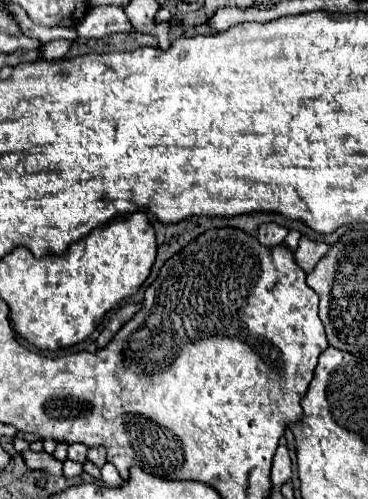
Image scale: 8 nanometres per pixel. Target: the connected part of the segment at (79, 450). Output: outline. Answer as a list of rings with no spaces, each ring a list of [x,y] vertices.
[[[72,443],[72,445],[68,447],[68,459],[70,459],[70,461],[84,463],[84,461],[86,461],[86,453],[88,453],[88,447],[82,445],[82,443]]]

